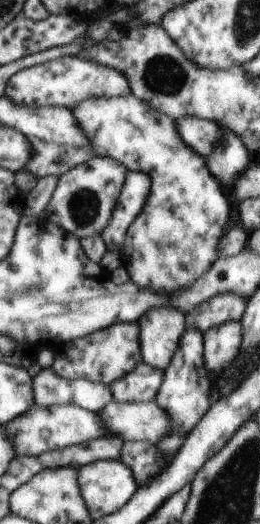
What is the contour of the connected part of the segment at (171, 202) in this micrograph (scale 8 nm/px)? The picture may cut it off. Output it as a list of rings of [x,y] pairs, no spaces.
[[[133,93],[117,98],[89,98],[72,113],[94,143],[97,157],[111,157],[133,171],[145,168],[145,174],[153,174],[149,210],[129,230],[129,238],[120,249],[129,276],[139,287],[159,294],[187,289],[217,260],[217,246],[229,220],[227,198],[205,168],[205,160],[181,142],[169,116],[153,110]]]

